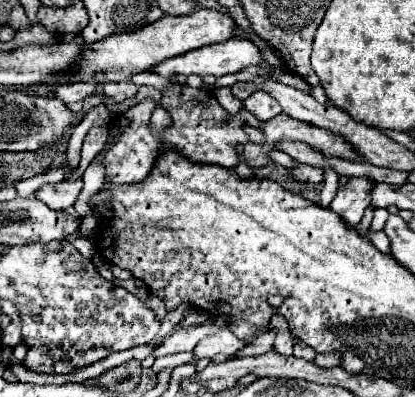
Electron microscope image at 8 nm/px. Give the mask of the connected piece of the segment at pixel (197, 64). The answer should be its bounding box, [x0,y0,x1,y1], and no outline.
[153,37,263,79]

